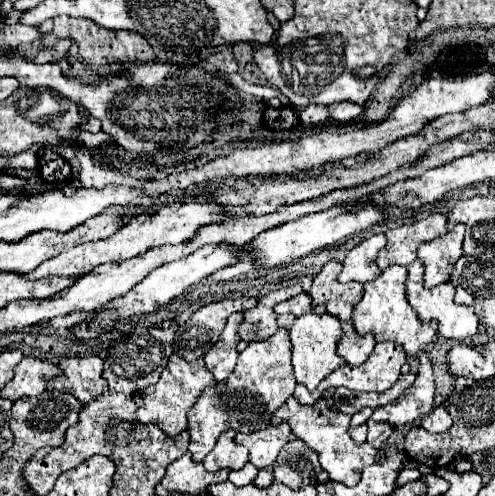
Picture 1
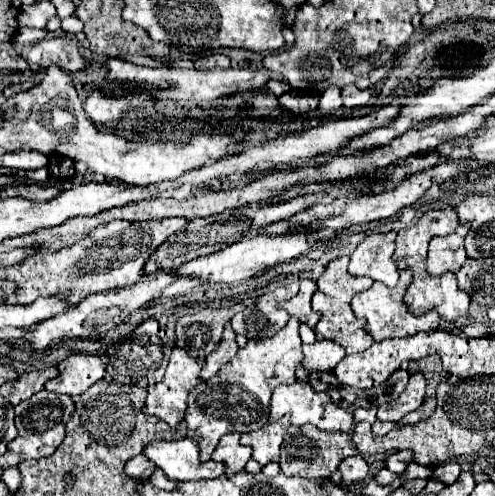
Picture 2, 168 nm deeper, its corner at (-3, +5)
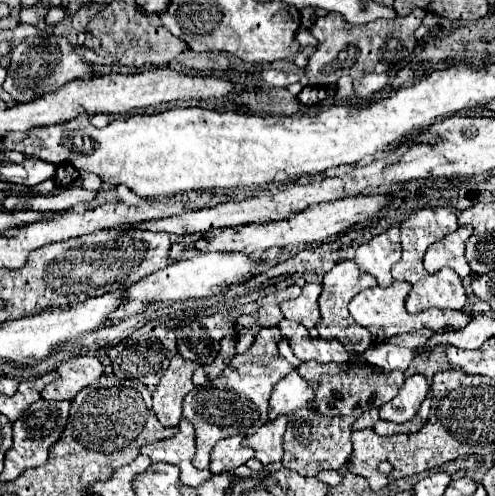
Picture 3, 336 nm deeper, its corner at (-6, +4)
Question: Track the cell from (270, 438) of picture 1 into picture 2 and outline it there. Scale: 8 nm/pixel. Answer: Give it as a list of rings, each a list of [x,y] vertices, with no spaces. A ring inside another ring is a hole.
[[[286,415],[286,417],[280,417],[278,421],[266,423],[258,431],[244,433],[240,437],[240,444],[252,447],[252,459],[256,459],[260,465],[266,465],[270,461],[278,461],[284,431],[288,427],[290,427],[290,419]]]

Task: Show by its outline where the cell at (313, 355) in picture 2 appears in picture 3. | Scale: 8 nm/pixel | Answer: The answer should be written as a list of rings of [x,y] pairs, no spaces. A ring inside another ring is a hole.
[[[281,320],[279,330],[283,336],[287,336],[291,342],[291,350],[293,354],[307,362],[307,360],[315,360],[321,364],[343,364],[347,362],[351,356],[345,352],[343,344],[339,344],[339,340],[321,340],[321,338],[311,338],[307,328],[303,328],[301,324],[293,322],[293,320]]]

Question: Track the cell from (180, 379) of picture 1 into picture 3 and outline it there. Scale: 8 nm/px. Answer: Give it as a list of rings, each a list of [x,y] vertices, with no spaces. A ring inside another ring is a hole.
[[[181,354],[171,358],[169,368],[153,390],[153,410],[163,426],[177,426],[181,420],[181,402],[195,388],[192,376],[199,362],[185,360]]]

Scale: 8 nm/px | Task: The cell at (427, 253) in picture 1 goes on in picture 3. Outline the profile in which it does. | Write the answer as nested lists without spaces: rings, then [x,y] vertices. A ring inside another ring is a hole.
[[[461,226],[457,232],[449,234],[447,238],[433,242],[425,252],[425,270],[429,274],[439,272],[441,268],[449,266],[453,268],[461,278],[467,278],[471,274],[471,268],[465,260],[465,242],[471,236],[471,226]]]

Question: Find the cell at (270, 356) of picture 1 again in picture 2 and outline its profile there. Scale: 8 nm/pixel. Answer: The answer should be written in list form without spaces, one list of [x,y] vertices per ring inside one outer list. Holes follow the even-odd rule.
[[[290,317],[274,337],[248,341],[246,347],[242,347],[238,355],[228,361],[210,381],[198,383],[188,395],[184,419],[188,423],[188,437],[200,447],[200,461],[210,461],[210,455],[222,435],[256,431],[268,423],[268,407],[274,387],[280,383],[292,383],[292,379],[296,379],[296,367],[302,363],[302,359],[298,323]]]

